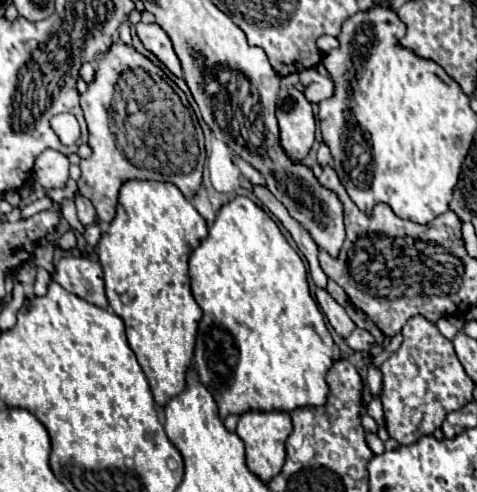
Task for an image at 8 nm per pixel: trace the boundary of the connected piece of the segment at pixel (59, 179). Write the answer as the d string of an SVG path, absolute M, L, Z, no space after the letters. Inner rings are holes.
M44 150L34 164L32 170L32 178L36 180L36 184L40 184L44 190L54 190L54 188L62 188L66 184L66 180L70 178L68 174L68 158L56 150Z

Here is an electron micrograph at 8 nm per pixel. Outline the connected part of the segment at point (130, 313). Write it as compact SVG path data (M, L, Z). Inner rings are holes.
M130 180L120 190L116 218L96 244L96 252L104 270L108 304L126 324L128 342L138 356L138 362L150 382L156 406L160 410L170 398L174 398L186 388L186 374L192 368L196 332L198 322L202 318L202 310L190 290L188 258L190 250L194 250L194 246L198 246L202 238L206 238L206 230L208 228L204 218L174 184Z

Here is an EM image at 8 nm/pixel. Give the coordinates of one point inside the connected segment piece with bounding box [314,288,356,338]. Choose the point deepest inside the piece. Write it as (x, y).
(336, 315)

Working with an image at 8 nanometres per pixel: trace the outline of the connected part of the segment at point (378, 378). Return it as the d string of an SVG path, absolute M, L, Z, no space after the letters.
M370 358L366 382L368 382L368 388L370 388L370 392L372 392L374 396L380 396L380 394L382 394L382 372L380 372L378 366L372 364L372 358Z

